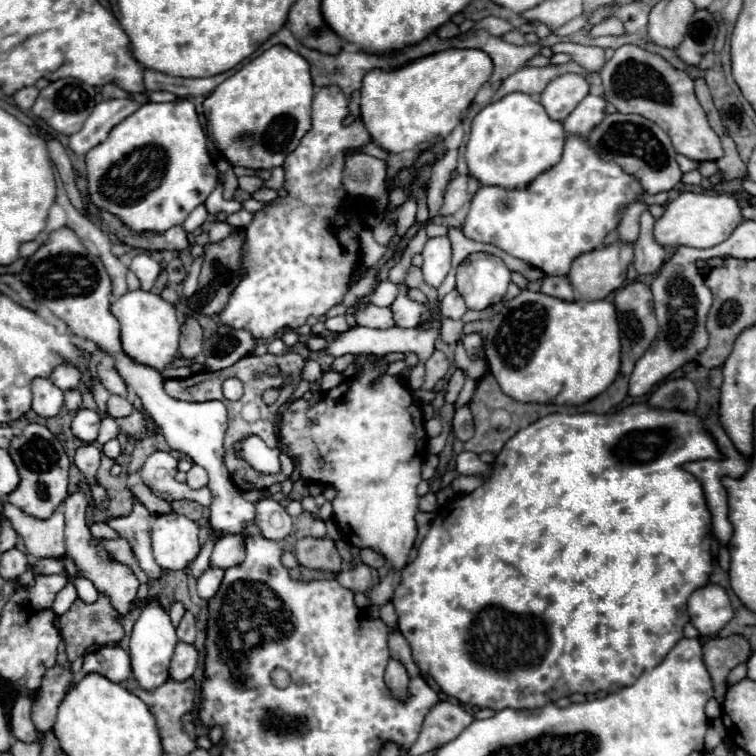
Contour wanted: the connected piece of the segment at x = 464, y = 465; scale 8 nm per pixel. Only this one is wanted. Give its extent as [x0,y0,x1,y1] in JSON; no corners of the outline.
[457,452,489,476]

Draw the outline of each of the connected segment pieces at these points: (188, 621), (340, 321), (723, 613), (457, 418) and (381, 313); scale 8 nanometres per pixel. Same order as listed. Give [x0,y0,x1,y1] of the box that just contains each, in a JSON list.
[[177,610,195,642],[325,316,349,334],[689,586,733,638],[453,406,473,442],[357,304,395,329]]

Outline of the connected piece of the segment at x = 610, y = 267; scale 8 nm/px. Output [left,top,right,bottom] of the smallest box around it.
[569,242,633,300]

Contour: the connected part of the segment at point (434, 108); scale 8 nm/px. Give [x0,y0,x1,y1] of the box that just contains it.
[361,48,493,154]

